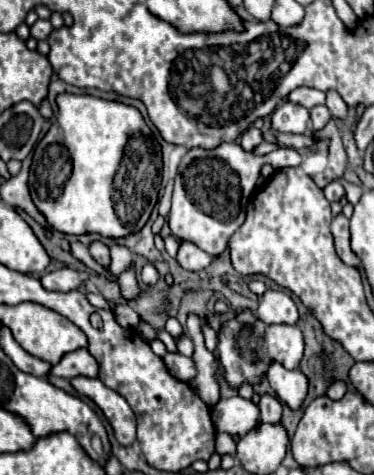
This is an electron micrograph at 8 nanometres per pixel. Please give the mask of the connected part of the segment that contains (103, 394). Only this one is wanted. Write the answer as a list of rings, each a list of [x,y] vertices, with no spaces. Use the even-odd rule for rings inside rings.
[[[74,378],[72,386],[104,412],[120,446],[130,446],[136,440],[134,412],[118,392],[106,388],[98,378]]]

